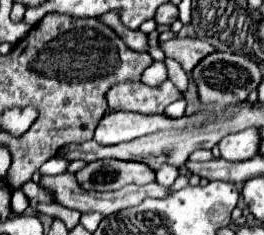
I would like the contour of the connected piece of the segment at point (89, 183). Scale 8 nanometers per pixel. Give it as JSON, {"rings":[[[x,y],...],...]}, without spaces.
{"rings":[[[95,160],[75,176],[83,190],[95,192],[111,192],[127,184],[149,184],[155,180],[155,174],[145,164],[123,160]]]}

